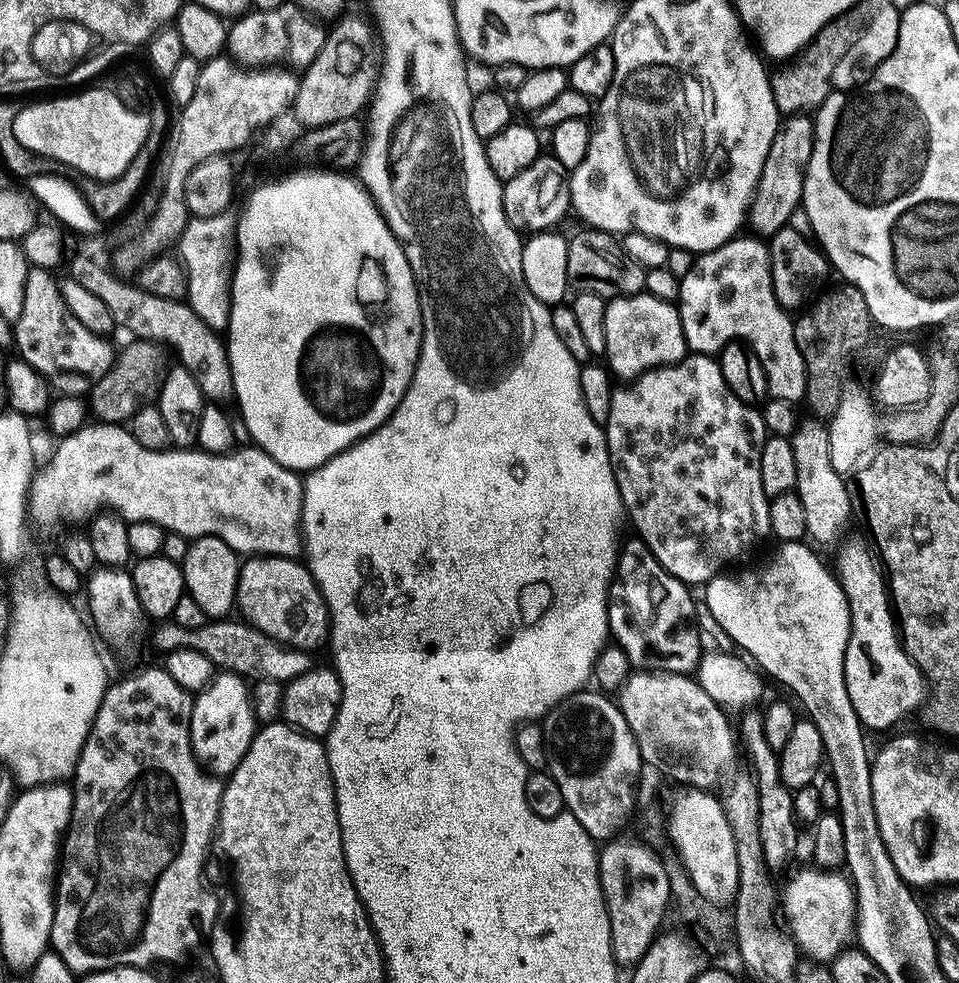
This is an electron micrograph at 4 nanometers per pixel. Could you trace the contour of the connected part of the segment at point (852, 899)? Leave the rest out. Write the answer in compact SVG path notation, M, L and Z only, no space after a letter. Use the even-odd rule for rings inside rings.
M811 867L789 878L784 888L782 916L788 919L786 928L797 949L803 955L805 952L809 961L831 962L839 952L845 951L853 943L856 931L856 890L843 871Z

